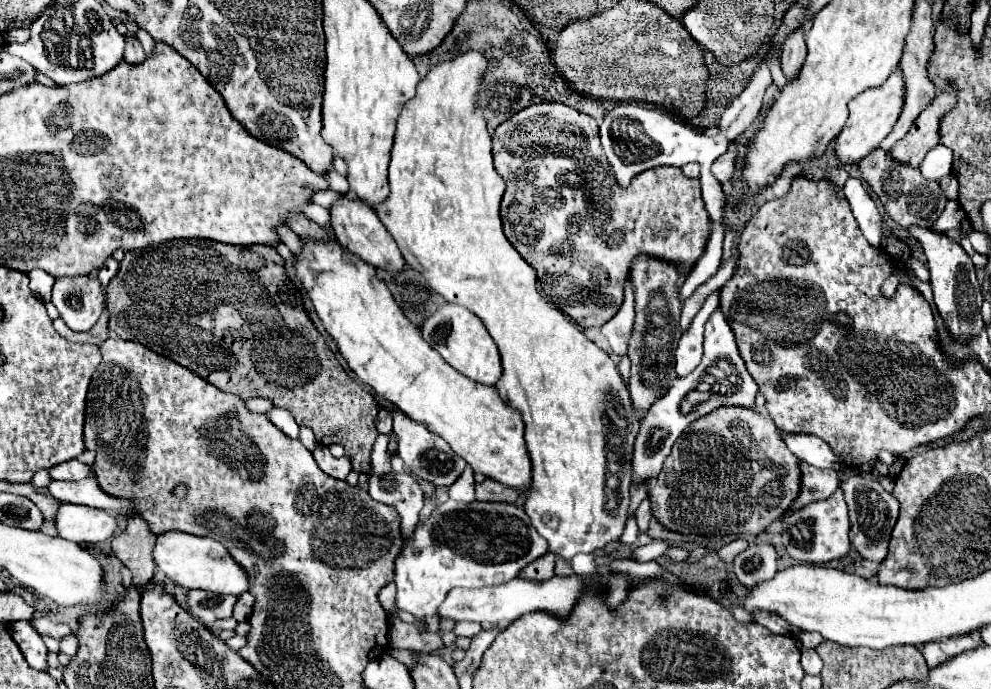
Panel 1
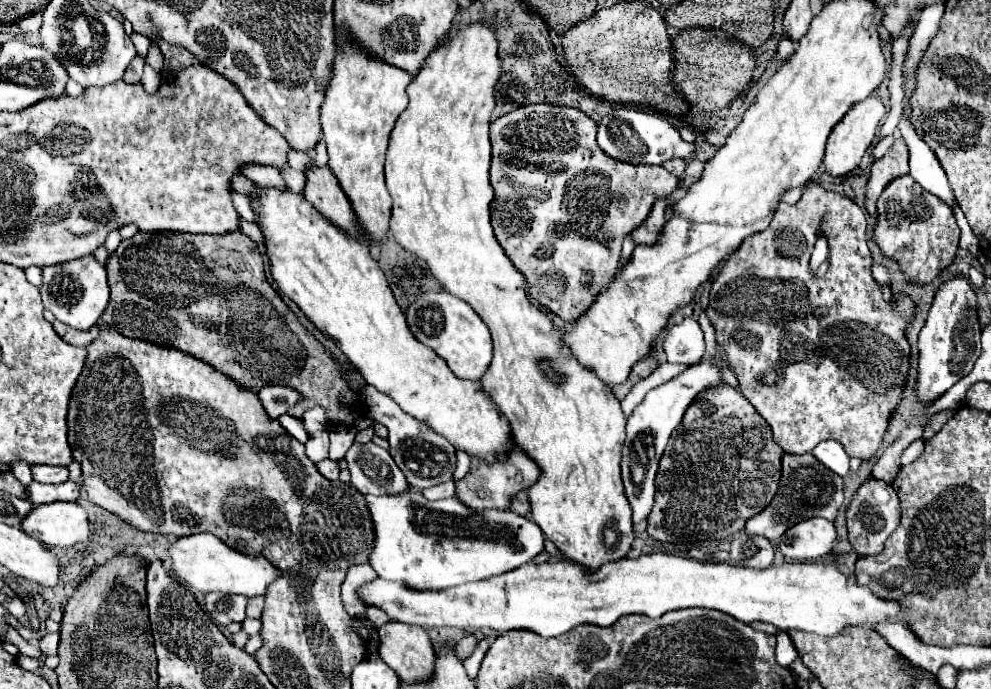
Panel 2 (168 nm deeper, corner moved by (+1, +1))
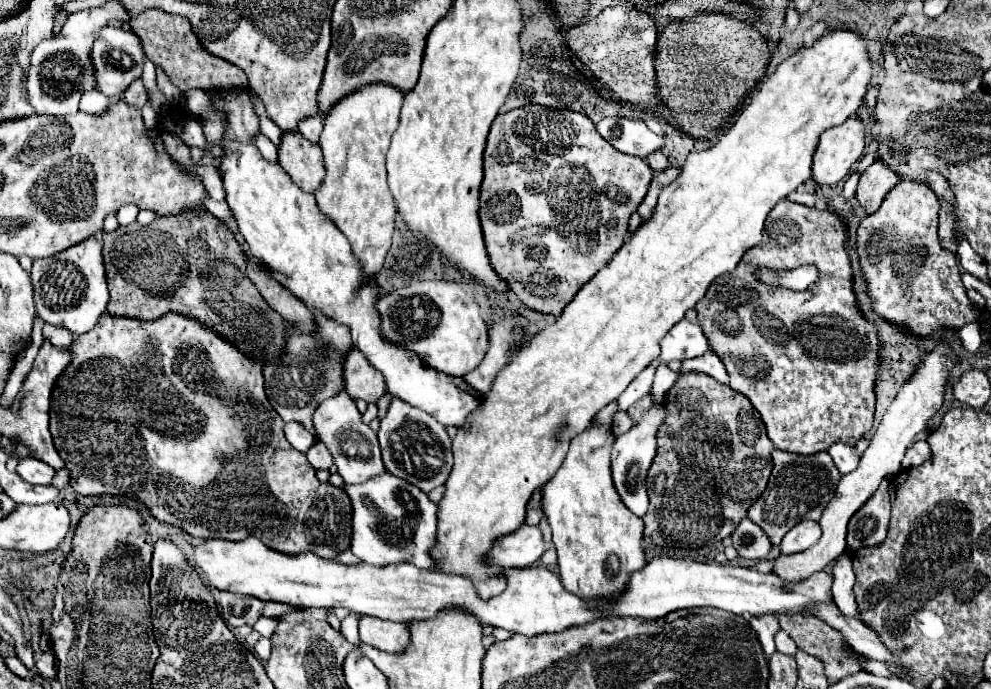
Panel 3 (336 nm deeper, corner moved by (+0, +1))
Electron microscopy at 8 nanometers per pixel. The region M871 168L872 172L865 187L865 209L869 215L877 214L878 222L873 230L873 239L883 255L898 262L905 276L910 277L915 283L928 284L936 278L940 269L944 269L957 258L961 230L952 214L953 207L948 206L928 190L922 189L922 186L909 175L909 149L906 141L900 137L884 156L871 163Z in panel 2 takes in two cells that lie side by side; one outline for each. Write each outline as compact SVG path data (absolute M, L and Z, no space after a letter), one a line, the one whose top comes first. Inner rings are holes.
M898 137L884 156L871 163L871 168L865 187L865 209L869 215L875 215L878 197L881 197L885 186L894 178L909 174L909 149L906 141Z
M909 174L894 178L878 197L878 222L873 239L883 255L898 262L905 276L915 283L928 284L940 269L957 258L961 230L952 209L942 199L922 189Z

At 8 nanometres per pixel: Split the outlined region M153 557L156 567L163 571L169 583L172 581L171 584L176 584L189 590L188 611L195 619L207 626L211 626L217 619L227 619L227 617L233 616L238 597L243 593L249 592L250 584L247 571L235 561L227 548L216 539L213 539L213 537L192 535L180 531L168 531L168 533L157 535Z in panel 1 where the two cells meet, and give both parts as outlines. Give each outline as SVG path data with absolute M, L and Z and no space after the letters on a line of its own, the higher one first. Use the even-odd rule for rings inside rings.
M168 531L157 535L153 557L156 567L163 571L167 581L188 590L202 590L220 595L236 595L249 592L249 575L223 544L213 537L192 535L180 531Z
M202 590L188 591L188 608L202 624L211 626L217 619L227 619L234 615L236 595L220 595Z

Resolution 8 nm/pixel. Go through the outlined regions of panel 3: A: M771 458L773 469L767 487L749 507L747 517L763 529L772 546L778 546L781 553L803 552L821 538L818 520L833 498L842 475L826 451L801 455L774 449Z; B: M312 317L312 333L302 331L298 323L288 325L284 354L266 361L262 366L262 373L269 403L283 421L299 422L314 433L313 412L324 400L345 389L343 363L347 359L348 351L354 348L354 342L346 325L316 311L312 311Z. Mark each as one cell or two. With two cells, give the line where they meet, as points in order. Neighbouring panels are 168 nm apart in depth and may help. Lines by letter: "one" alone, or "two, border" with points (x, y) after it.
A: two, border (817, 521), (811, 519), (801, 520), (780, 540), (779, 547)
B: one

